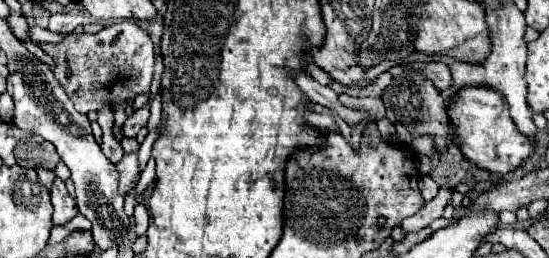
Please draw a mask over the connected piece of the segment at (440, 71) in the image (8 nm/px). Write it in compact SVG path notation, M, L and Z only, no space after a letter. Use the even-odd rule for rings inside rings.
M410 63L408 67L422 69L422 71L428 67L428 77L434 81L438 91L446 91L452 85L452 73L450 73L448 65L444 65L444 63Z

